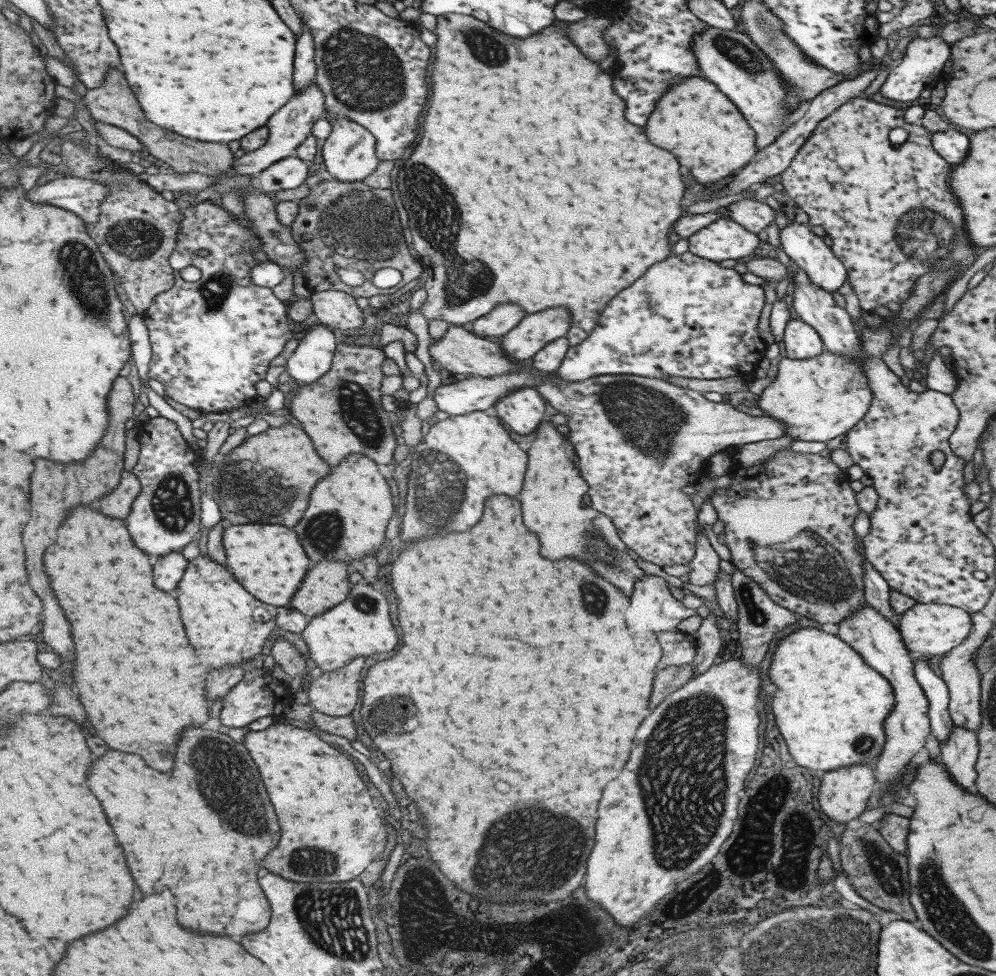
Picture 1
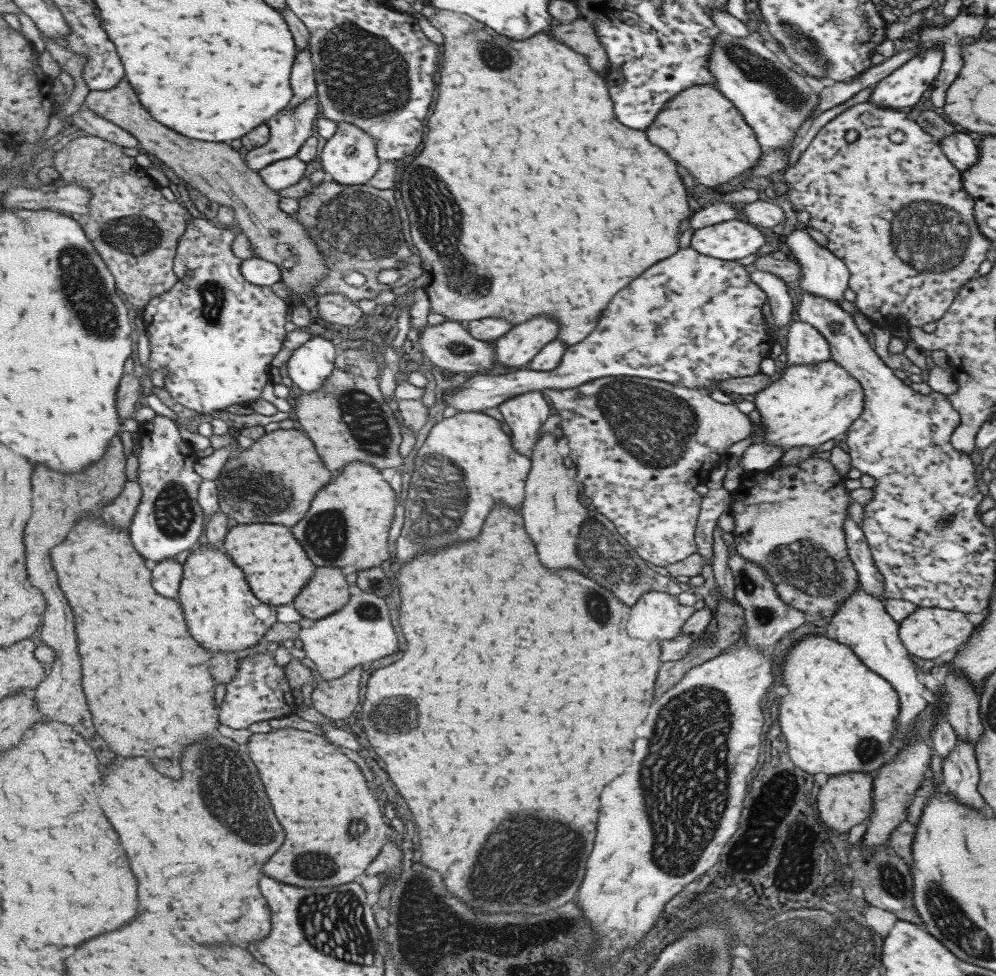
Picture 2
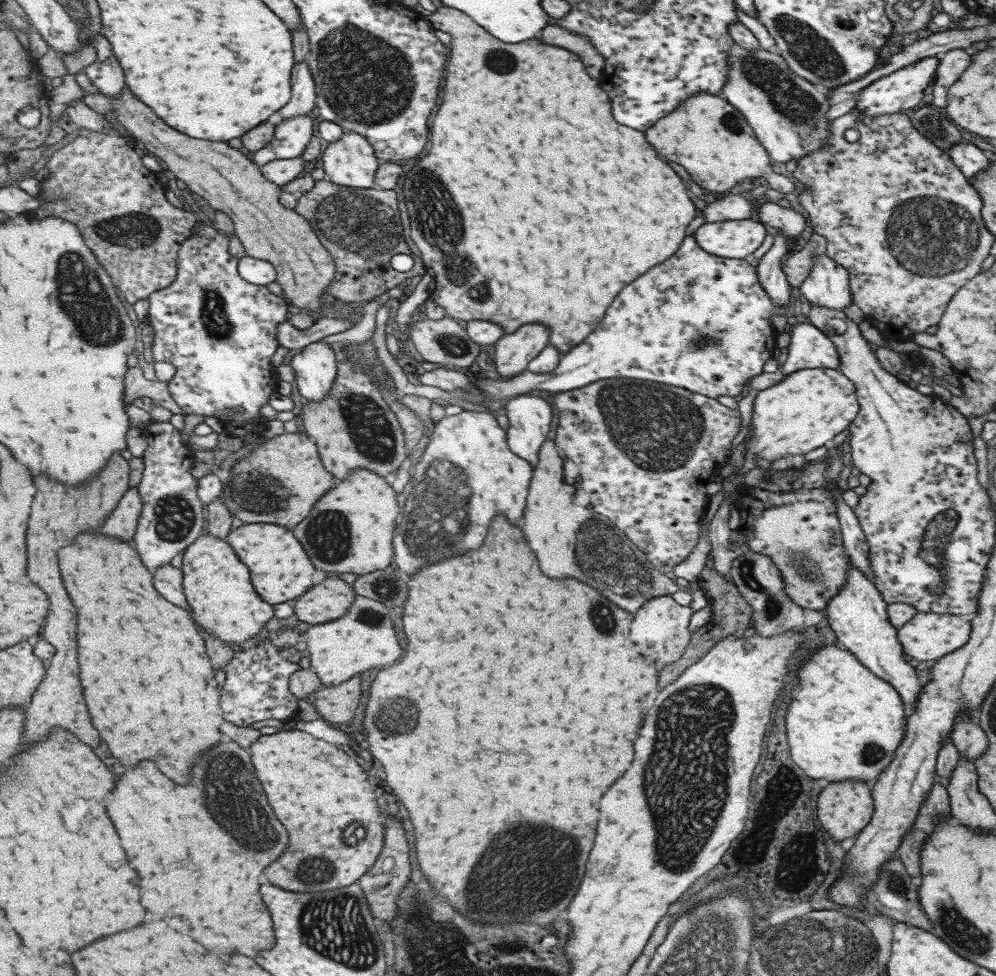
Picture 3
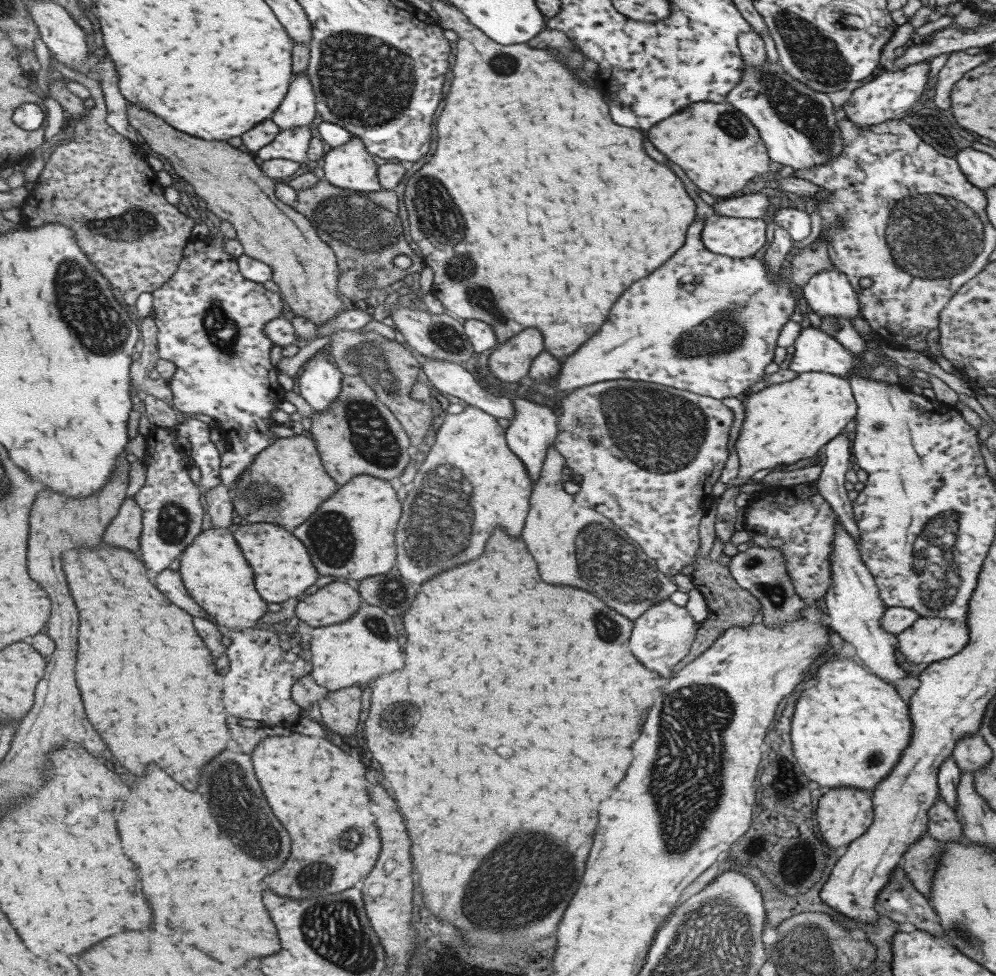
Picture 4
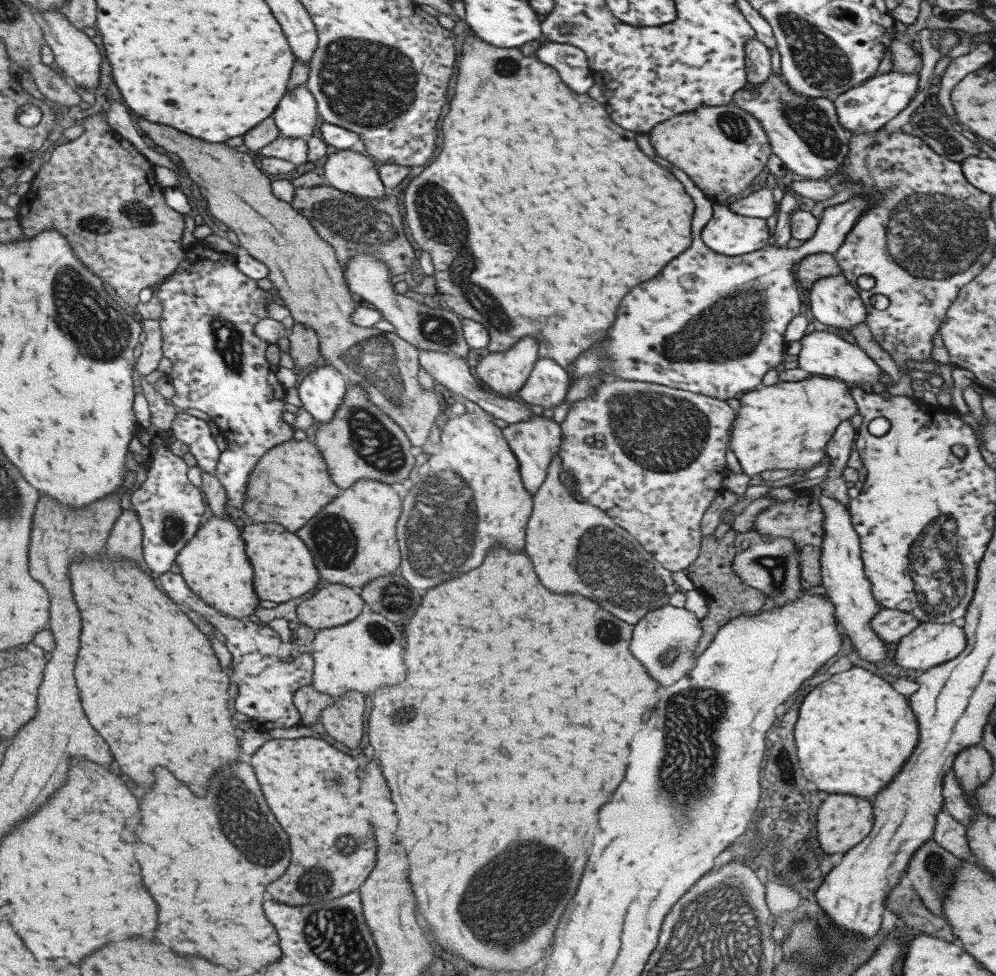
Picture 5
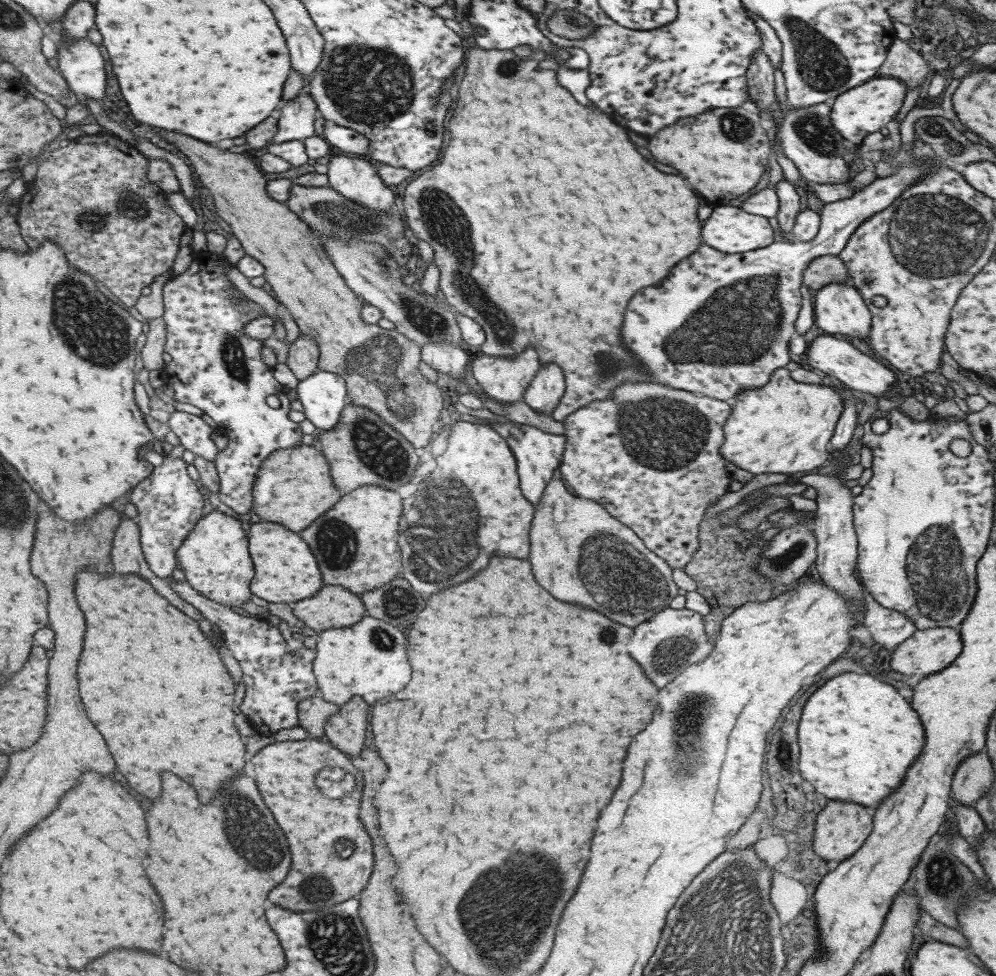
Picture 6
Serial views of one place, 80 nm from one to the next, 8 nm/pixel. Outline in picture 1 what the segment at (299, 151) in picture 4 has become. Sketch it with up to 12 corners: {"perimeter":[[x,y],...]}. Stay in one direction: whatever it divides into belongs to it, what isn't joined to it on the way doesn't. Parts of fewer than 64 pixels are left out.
{"perimeter":[[322,86],[306,90],[271,118],[268,143],[234,161],[232,174],[257,175],[297,157],[329,112]]}

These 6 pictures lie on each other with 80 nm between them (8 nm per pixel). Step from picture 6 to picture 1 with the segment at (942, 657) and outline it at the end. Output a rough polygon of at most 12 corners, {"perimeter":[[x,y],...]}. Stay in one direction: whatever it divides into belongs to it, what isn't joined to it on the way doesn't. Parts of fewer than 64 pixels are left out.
{"perimeter":[[915,603],[900,614],[906,649],[944,655],[971,631],[970,614]]}

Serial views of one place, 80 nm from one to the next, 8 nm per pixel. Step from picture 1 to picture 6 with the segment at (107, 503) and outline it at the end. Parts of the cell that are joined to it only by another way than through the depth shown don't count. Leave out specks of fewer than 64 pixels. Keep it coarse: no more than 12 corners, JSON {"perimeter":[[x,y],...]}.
{"perimeter":[[123,517],[114,538],[117,572],[135,572],[155,584],[177,608],[203,620],[170,581],[149,570],[136,519]]}

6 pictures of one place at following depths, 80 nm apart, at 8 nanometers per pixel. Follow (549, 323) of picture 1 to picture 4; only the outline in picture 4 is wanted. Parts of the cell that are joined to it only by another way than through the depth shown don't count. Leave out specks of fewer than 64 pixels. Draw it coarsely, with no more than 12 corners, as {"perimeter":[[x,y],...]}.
{"perimeter":[[535,328],[499,343],[485,363],[493,378],[521,383],[544,350]]}

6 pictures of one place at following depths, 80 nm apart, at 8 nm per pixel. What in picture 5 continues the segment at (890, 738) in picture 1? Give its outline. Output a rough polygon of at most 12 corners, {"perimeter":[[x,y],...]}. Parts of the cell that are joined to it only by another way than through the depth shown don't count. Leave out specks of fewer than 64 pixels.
{"perimeter":[[820,496],[820,590],[854,650],[871,664],[886,642],[857,533],[840,502]]}

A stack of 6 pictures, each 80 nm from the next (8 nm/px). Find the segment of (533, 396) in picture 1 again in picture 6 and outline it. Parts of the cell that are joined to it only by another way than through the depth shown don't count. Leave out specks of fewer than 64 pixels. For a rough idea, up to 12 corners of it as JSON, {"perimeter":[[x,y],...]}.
{"perimeter":[[496,422],[535,508],[562,461],[564,435]]}

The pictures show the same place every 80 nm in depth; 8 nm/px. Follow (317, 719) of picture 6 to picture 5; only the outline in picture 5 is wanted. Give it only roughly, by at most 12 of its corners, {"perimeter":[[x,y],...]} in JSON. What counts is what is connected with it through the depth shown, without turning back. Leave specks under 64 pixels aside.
{"perimeter":[[311,684],[299,688],[294,701],[301,722],[313,726],[334,703],[330,694]]}

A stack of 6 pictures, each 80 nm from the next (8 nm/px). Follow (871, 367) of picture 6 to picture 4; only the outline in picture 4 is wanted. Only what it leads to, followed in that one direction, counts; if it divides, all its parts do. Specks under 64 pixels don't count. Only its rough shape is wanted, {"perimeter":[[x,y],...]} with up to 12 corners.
{"perimeter":[[801,328],[787,369],[849,378],[861,367],[827,333]]}

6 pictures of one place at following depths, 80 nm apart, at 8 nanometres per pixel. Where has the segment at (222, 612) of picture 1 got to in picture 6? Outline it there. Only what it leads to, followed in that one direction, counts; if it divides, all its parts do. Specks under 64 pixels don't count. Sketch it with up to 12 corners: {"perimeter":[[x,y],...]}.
{"perimeter":[[205,515],[179,548],[186,580],[229,607],[255,566],[237,518]]}

